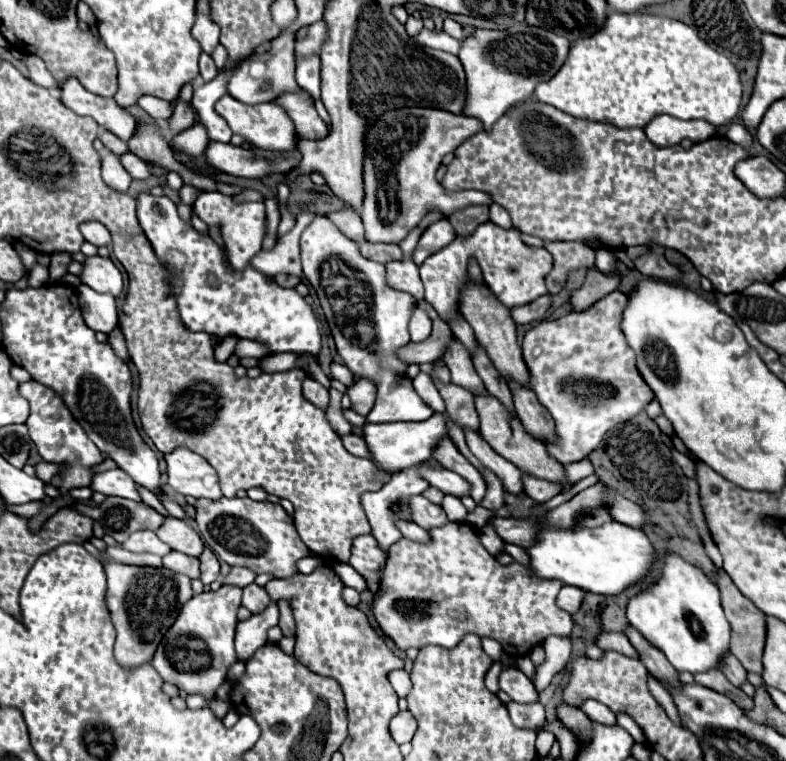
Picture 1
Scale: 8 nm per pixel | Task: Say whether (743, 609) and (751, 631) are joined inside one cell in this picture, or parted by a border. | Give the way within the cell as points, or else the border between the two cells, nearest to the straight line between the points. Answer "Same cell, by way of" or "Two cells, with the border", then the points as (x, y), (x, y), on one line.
Same cell, by way of (749, 620)

